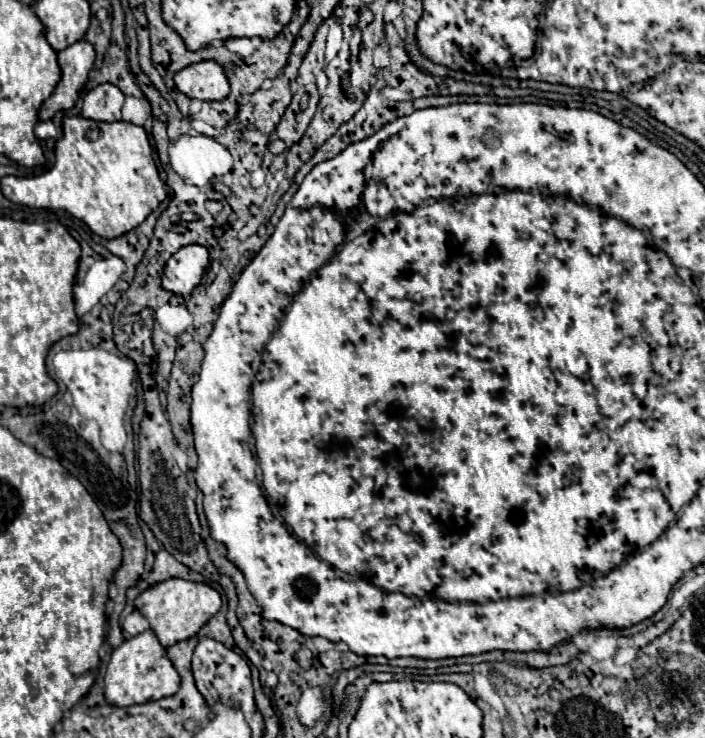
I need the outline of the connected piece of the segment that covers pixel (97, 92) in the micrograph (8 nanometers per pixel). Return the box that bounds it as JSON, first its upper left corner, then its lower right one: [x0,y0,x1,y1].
[82,84,124,122]

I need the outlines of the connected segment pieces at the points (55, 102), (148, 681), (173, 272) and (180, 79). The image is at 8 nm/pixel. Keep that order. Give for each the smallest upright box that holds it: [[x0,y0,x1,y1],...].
[[39,40,96,121],[104,630,180,706],[162,244,210,298],[174,60,230,100]]

